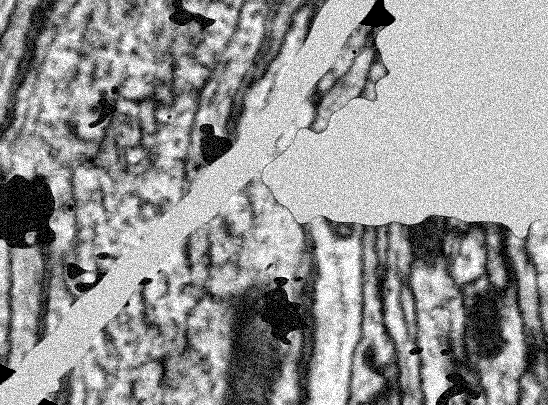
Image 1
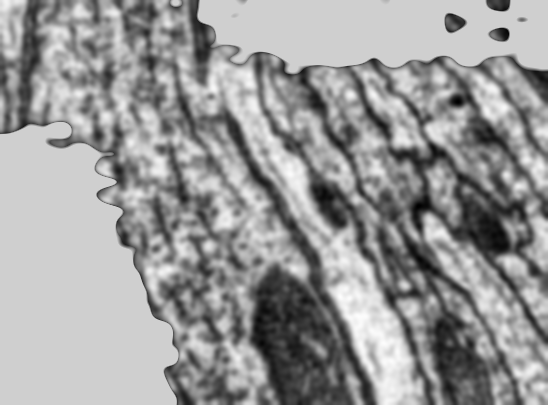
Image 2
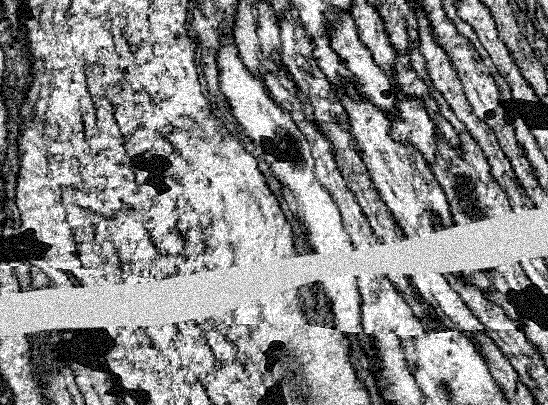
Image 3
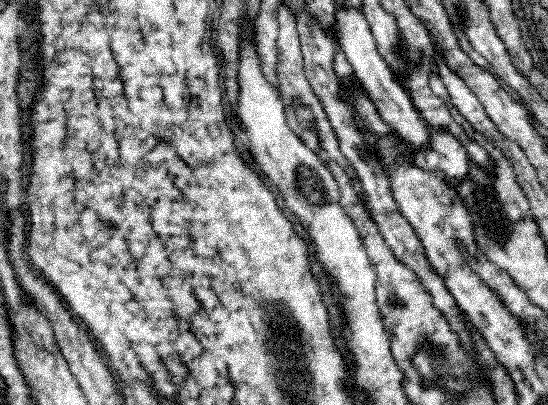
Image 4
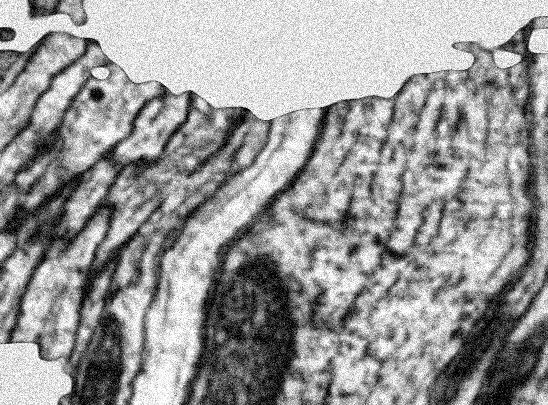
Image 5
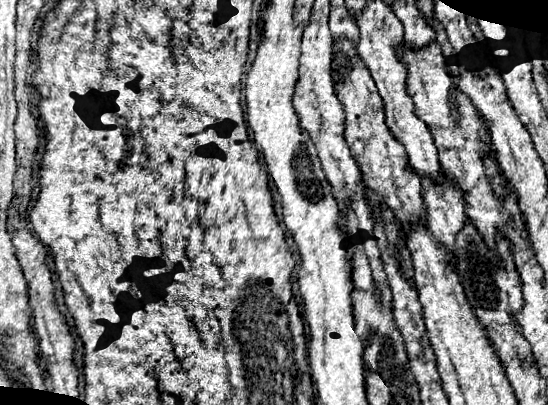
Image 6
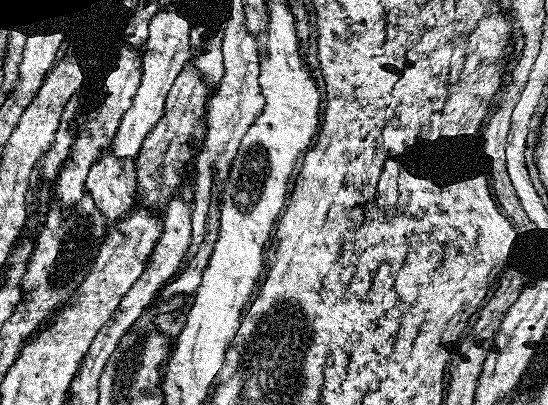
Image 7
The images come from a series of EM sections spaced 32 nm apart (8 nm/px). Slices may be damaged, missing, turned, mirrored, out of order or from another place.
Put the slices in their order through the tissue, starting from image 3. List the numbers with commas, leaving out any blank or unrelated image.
3, 4, 1, 7, 6, 2, 5

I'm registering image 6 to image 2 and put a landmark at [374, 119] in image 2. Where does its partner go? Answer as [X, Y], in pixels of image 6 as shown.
[390, 138]

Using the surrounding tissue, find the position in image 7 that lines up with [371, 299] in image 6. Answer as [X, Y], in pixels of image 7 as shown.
[175, 295]

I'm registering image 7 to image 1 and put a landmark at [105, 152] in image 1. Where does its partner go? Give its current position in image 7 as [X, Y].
[406, 216]

